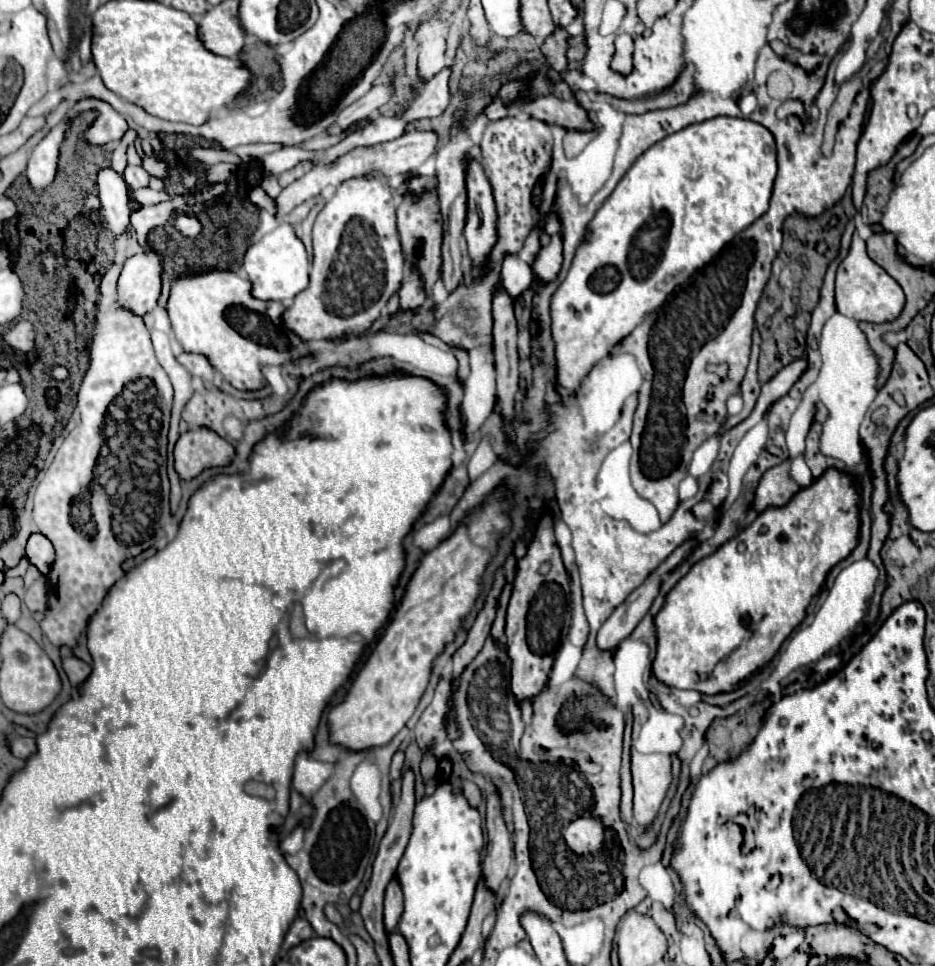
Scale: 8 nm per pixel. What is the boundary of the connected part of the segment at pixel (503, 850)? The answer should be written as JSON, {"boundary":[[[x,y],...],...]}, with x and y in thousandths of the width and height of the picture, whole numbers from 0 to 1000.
{"boundary":[[[530,821],[522,823],[520,858],[522,858],[522,877],[520,877],[522,883],[516,893],[516,908],[520,916],[530,924],[548,898],[548,871]]]}

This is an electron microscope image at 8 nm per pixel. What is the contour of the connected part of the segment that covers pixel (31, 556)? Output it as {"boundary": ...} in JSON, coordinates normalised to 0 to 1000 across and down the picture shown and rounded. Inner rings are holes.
{"boundary":[[[36,552],[30,558],[30,564],[28,564],[28,577],[30,577],[30,581],[34,585],[39,585],[43,589],[43,593],[51,595],[53,585],[58,581],[58,566],[56,566],[56,562],[47,554]]]}

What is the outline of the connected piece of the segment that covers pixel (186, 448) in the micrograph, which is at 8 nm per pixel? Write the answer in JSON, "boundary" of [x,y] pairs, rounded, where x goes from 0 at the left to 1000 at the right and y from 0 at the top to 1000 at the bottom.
{"boundary":[[[205,444],[193,450],[186,463],[186,483],[193,496],[207,496],[218,486],[240,483],[252,473],[252,465],[225,444]]]}

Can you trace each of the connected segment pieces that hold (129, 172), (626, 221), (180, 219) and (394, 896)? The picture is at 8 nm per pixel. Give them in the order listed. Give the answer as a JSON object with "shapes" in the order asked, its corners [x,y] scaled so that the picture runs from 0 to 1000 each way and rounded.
{"shapes":[[[[137,171],[135,177],[133,177],[133,187],[135,187],[141,196],[156,194],[156,192],[158,192],[158,185],[160,185],[160,181],[158,181],[152,173],[141,173],[141,171]]],[[[764,121],[738,129],[689,156],[665,183],[657,200],[629,233],[629,245],[616,260],[605,291],[590,307],[590,347],[595,353],[597,399],[618,405],[631,382],[655,363],[693,322],[710,316],[712,307],[740,283],[753,276],[770,258],[819,220],[830,185],[828,140],[802,123]]],[[[188,223],[186,235],[199,245],[212,245],[216,241],[216,231],[203,223]]],[[[421,908],[413,918],[413,931],[411,931],[411,958],[415,966],[424,964],[428,947],[430,947],[430,920],[426,910]]]]}

